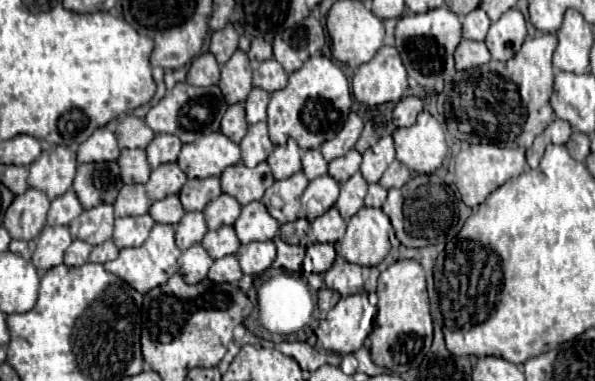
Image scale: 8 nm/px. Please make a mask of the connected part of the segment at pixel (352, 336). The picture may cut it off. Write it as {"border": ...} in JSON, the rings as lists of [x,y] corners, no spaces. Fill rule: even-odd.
{"border":[[[361,295],[341,297],[339,303],[327,313],[329,333],[325,339],[325,349],[347,355],[363,347],[363,341],[371,331],[371,325],[363,325],[363,315],[365,307]]]}

